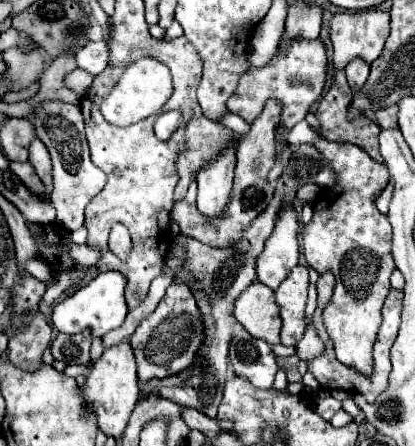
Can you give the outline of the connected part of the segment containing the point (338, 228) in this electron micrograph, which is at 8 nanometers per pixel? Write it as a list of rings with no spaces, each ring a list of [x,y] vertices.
[[[305,120],[295,124],[293,130],[287,132],[285,140],[291,146],[299,146],[299,144],[315,146],[319,154],[327,158],[329,166],[335,172],[335,186],[319,190],[313,202],[313,220],[303,228],[303,254],[305,254],[307,264],[315,268],[317,272],[331,270],[335,274],[335,290],[333,290],[333,298],[323,310],[323,326],[335,344],[337,360],[363,374],[369,374],[371,364],[373,364],[371,350],[373,350],[377,330],[381,326],[381,308],[391,290],[389,276],[395,270],[395,262],[391,256],[391,224],[387,222],[387,216],[381,214],[375,206],[375,198],[385,190],[389,182],[387,168],[383,164],[373,162],[369,154],[355,144],[331,142],[331,140],[321,138]]]

